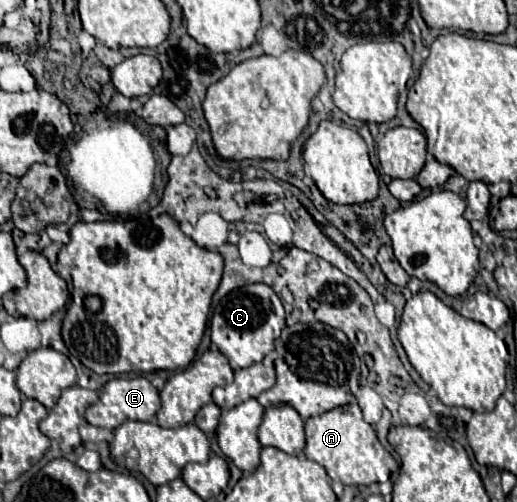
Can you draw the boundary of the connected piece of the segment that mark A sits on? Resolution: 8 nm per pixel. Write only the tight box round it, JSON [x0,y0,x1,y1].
[304,403,398,485]

